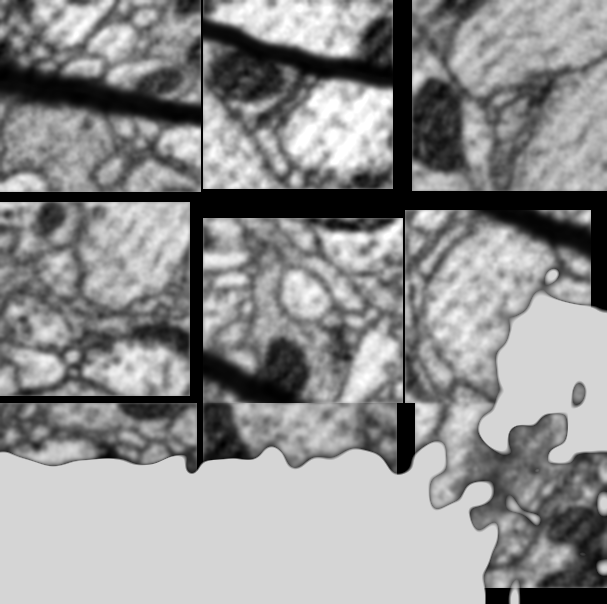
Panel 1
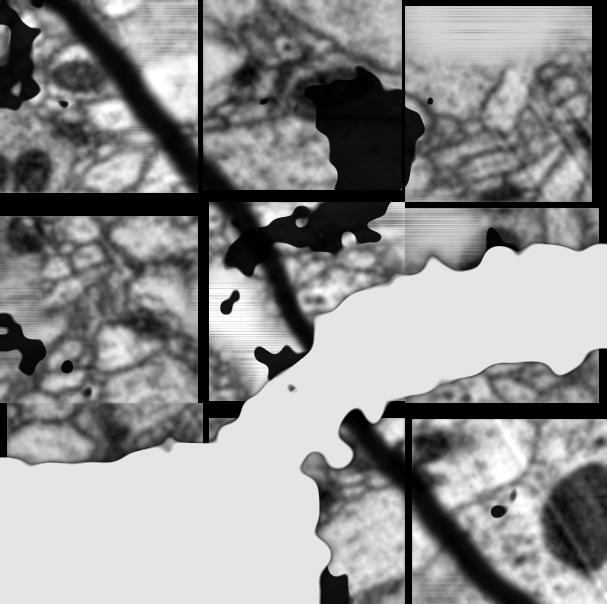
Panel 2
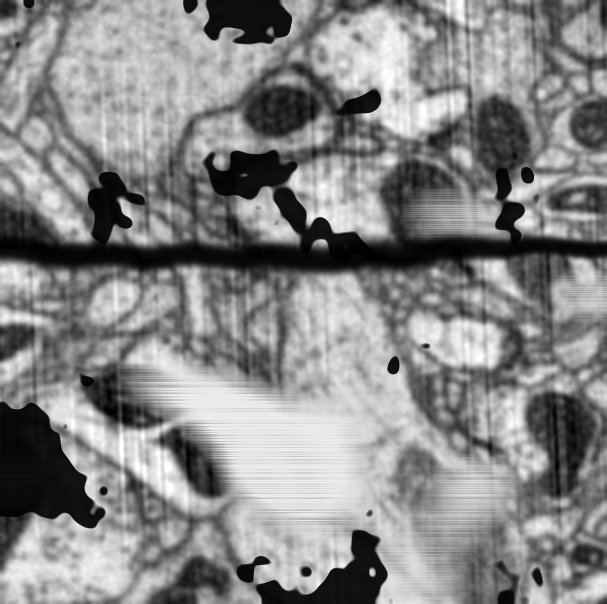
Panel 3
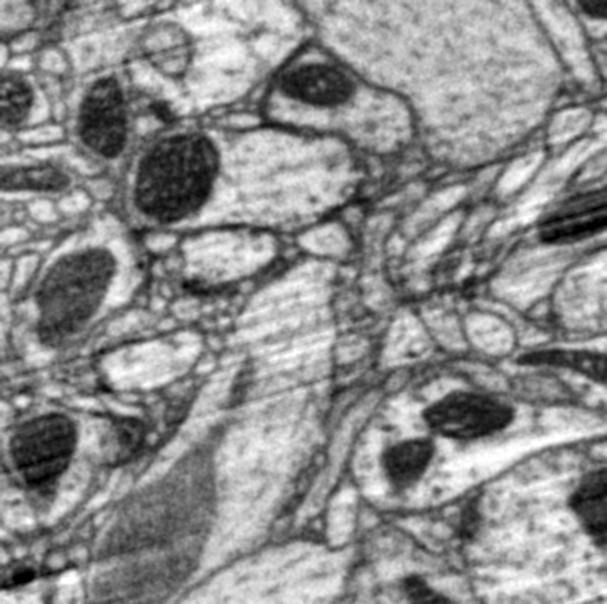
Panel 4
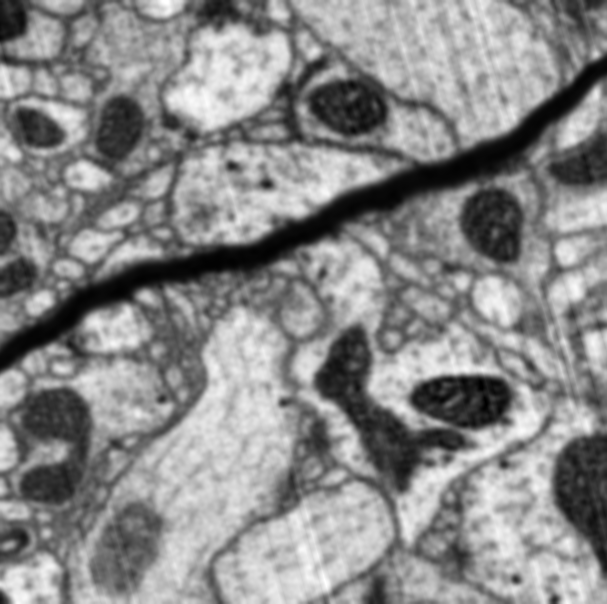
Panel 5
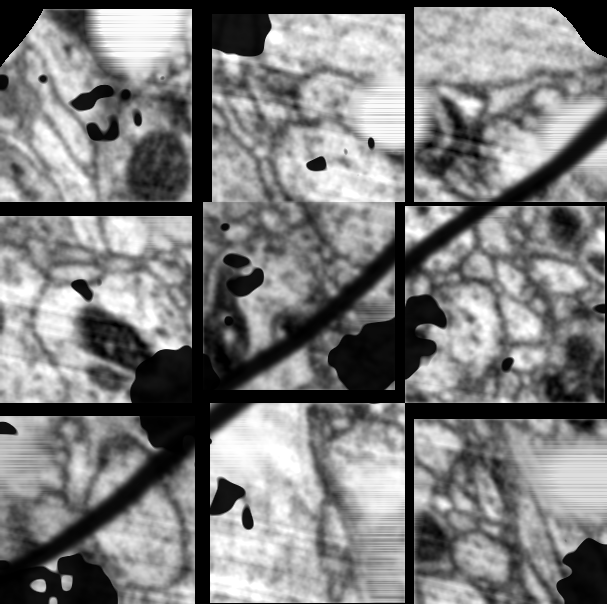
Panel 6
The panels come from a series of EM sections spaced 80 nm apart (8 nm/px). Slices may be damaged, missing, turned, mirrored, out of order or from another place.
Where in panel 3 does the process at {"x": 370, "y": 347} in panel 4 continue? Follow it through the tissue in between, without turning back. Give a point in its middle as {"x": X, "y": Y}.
{"x": 266, "y": 326}

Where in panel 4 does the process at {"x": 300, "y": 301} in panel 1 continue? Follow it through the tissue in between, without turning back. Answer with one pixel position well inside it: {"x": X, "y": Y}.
{"x": 488, "y": 335}

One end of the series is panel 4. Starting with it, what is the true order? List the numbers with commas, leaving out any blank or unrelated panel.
4, 3, 1, 5, 6, 2

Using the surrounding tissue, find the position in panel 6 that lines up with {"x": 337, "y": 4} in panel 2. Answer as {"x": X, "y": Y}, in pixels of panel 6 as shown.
{"x": 443, "y": 46}

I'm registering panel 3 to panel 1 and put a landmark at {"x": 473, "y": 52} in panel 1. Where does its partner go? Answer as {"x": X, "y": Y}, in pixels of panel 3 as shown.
{"x": 238, "y": 530}

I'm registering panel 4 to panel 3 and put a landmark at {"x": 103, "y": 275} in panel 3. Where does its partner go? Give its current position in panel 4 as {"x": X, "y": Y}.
{"x": 504, "y": 305}

